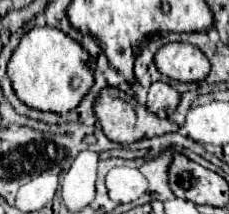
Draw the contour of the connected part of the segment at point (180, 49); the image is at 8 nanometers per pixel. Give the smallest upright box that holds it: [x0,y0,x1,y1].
[155,43,209,83]

